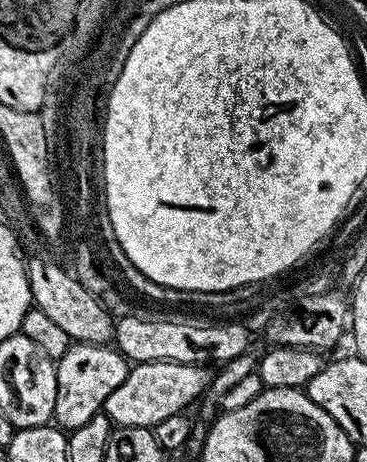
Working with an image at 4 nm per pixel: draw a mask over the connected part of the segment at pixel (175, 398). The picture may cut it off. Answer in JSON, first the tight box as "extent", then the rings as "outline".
{"extent":[103,361,213,429],"outline":[[[150,361],[135,364],[129,370],[126,381],[110,393],[104,402],[103,414],[116,427],[150,427],[155,429],[158,421],[187,412],[188,406],[196,398],[207,392],[213,372],[207,366],[195,363],[171,363],[170,361]]]}

